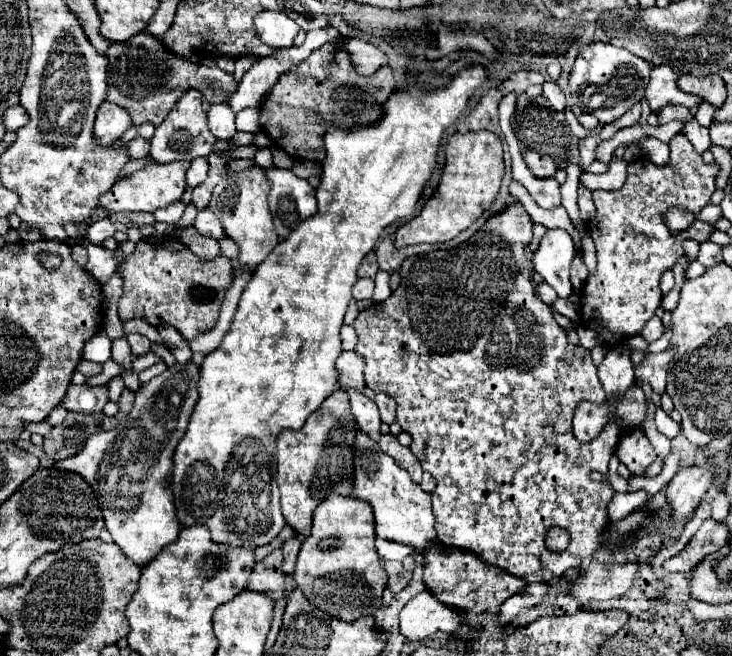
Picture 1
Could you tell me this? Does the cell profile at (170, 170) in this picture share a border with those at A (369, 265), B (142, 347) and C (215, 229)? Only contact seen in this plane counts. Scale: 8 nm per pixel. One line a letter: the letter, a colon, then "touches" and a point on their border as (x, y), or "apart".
A: apart
B: apart
C: apart

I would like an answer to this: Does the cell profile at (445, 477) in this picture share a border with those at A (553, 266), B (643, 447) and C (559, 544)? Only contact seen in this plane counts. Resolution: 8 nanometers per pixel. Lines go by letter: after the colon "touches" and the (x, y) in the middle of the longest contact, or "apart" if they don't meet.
A: touches (532, 262)
B: touches (617, 443)
C: touches (560, 528)

